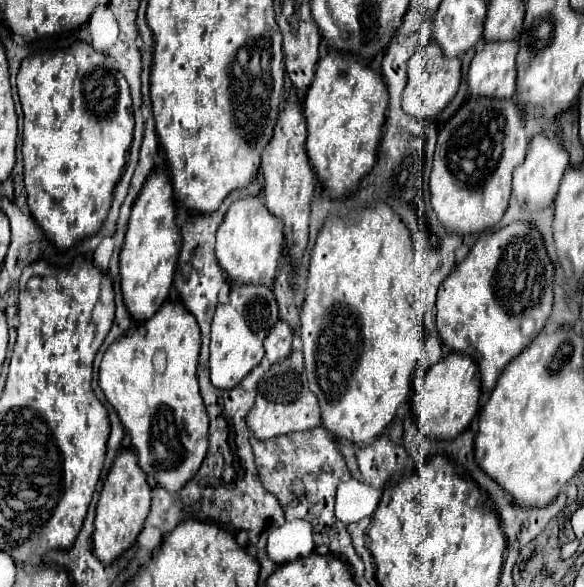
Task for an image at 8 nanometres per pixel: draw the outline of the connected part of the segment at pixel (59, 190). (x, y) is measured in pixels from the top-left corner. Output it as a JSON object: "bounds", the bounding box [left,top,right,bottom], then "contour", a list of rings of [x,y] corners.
{"bounds":[16,42,134,250],"contour":[[[76,42],[58,54],[38,54],[20,66],[16,88],[24,112],[24,184],[28,208],[46,238],[60,250],[68,250],[76,240],[94,236],[110,210],[114,188],[126,164],[126,152],[134,132],[132,98],[124,76],[98,54],[90,44]]]}

